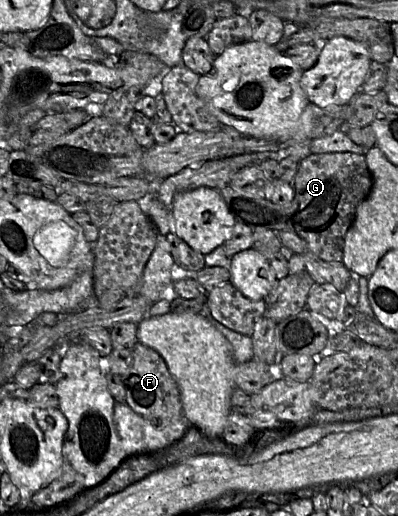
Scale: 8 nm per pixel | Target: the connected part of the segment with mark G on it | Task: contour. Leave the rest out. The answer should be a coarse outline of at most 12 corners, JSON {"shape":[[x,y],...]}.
{"shape":[[310,153],[287,205],[219,191],[236,222],[342,262],[372,189],[365,156]]}

